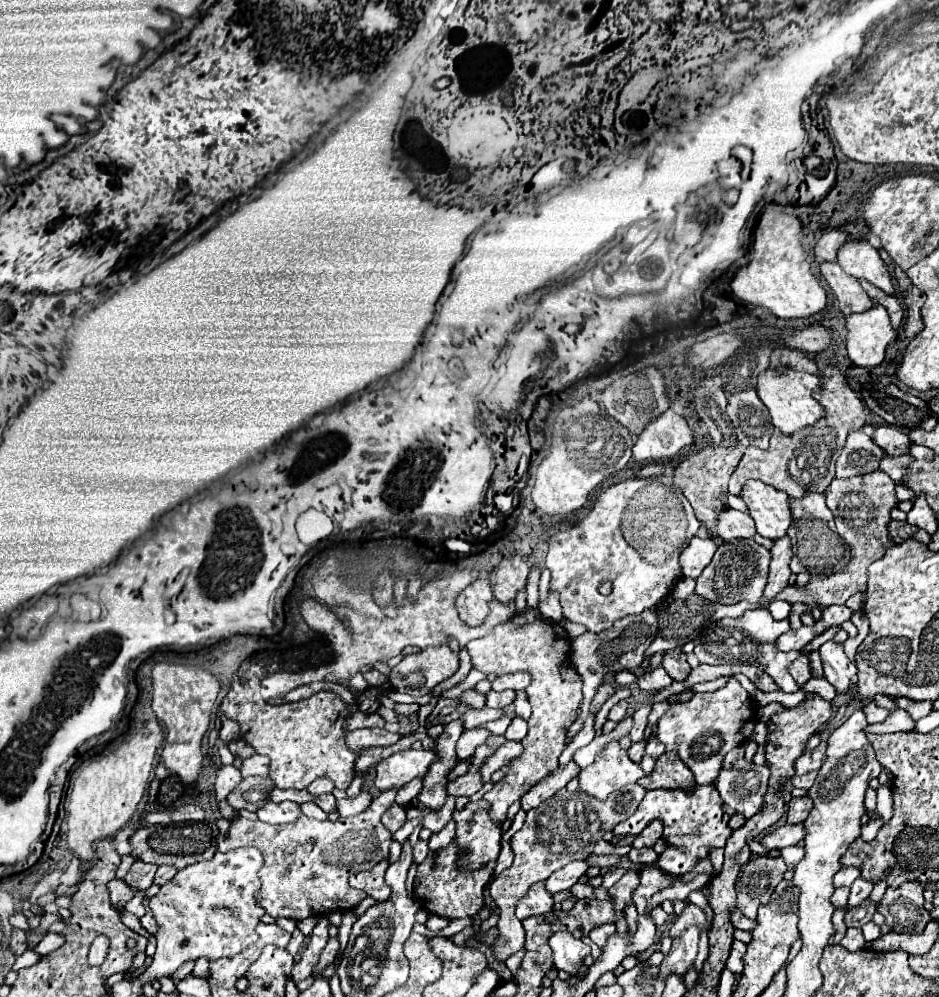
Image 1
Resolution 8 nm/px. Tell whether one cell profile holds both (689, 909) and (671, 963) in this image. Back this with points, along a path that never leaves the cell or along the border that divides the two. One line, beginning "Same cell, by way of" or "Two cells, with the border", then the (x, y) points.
Two cells, with the border (673, 939), (681, 936), (684, 930), (691, 925), (698, 925), (699, 931), (701, 931)

